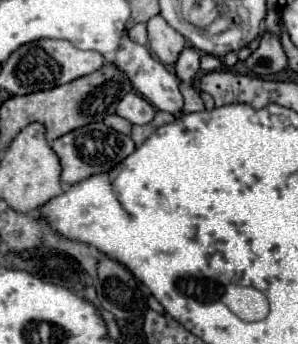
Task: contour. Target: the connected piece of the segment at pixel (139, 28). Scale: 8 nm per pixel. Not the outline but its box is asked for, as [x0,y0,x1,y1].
[128,23,148,45]

